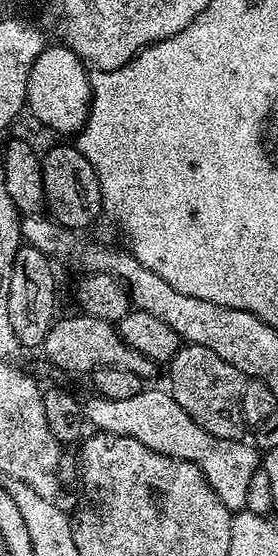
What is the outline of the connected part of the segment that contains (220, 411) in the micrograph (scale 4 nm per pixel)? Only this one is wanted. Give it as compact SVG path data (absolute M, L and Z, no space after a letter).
M183 343L178 353L168 361L170 384L168 391L191 416L192 422L202 426L216 438L239 439L247 424L242 421L242 391L247 377L236 366L228 366L220 354L212 354L210 348Z

